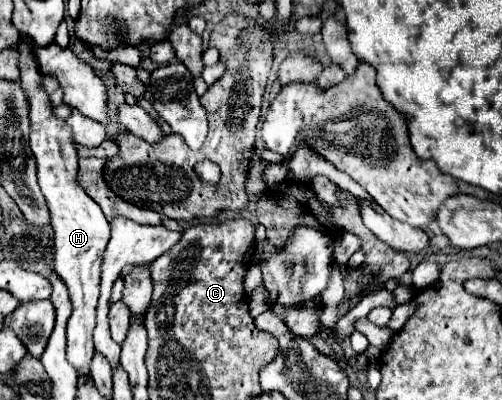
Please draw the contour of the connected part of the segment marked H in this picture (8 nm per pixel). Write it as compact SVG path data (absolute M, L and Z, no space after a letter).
M20 40L16 44L16 50L20 54L20 60L18 60L20 84L24 92L28 94L28 102L30 102L30 148L38 162L38 184L48 202L50 226L54 230L56 274L66 284L72 306L74 306L68 318L68 328L66 328L68 362L80 374L90 374L88 364L94 354L92 330L94 330L96 304L98 304L98 294L100 294L100 262L102 262L102 252L106 248L106 242L110 238L110 226L100 206L76 182L78 160L80 160L76 142L72 138L72 130L68 130L68 124L54 116L50 96L40 86L42 74L34 58L32 46L28 44L28 40Z

